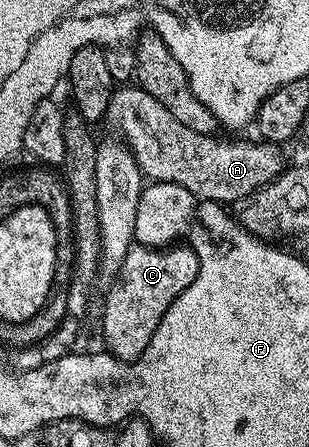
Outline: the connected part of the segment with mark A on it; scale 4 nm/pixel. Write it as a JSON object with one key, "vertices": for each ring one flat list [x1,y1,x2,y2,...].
{"vertices":[[132,84,115,89,105,119,121,133,118,134,130,147,143,177,152,182,183,185,199,199,216,201,223,206,236,204,256,189,273,183,286,166,279,145,263,140,230,143,214,136,197,134,196,130,177,121,152,94]]}

